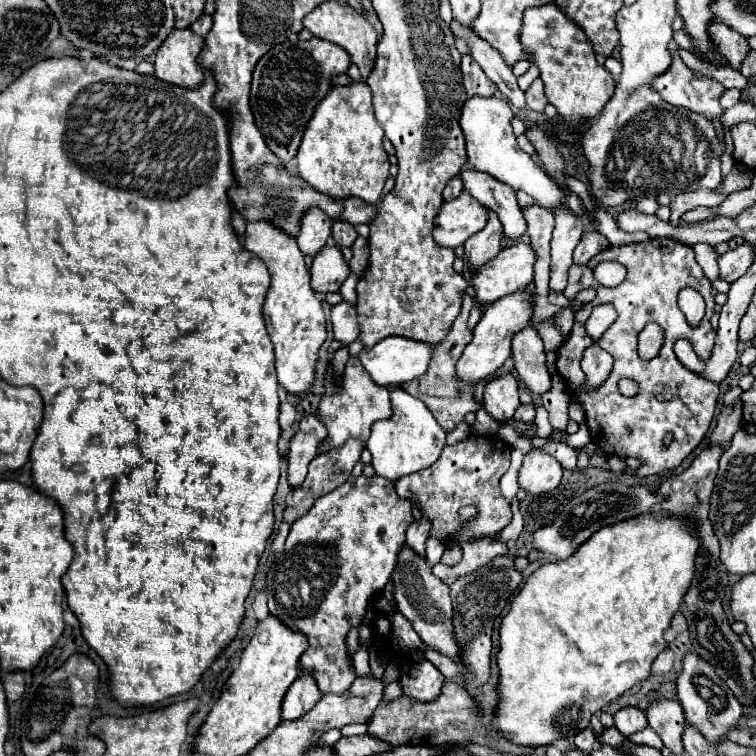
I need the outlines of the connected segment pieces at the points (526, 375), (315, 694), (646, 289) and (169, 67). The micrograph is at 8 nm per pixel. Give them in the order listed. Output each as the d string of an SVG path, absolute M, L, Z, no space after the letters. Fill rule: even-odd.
M527 327L513 337L513 357L515 371L531 393L543 395L551 391L551 375L545 363L543 341L533 327Z
M299 675L297 681L289 687L285 699L283 699L283 719L299 719L305 715L321 697L321 691L317 689L317 683L311 675Z
M663 237L663 239L649 239L645 243L631 243L631 245L619 245L619 247L611 245L601 253L597 253L587 265L571 265L569 285L563 291L563 295L569 301L573 301L575 295L587 287L597 289L597 297L591 303L587 303L579 313L575 313L573 331L557 351L557 371L567 381L571 397L575 401L577 399L583 401L587 425L591 427L595 443L605 453L643 459L643 465L641 465L643 477L675 469L707 435L715 415L717 397L719 397L719 385L695 375L689 369L683 369L673 351L673 343L677 339L687 339L691 345L699 345L701 359L711 357L713 327L709 319L715 307L713 295L711 295L711 283L703 275L703 269L697 265L693 249L689 245ZM601 261L617 261L625 265L627 267L625 281L617 287L599 285L593 277L593 267L597 267L597 263ZM683 287L693 287L695 291L699 291L707 305L705 319L695 329L687 325L685 315L677 307L677 293ZM601 303L613 303L619 313L617 321L597 341L601 349L613 355L615 365L611 375L599 389L589 393L579 393L577 389L579 385L583 385L583 371L579 367L579 361L583 357L583 351L589 347L589 343L593 343L585 331L585 321L591 315L591 309ZM649 321L657 321L665 329L665 343L661 353L655 359L643 361L637 355L637 335ZM621 377L629 377L639 383L639 393L635 397L623 397L619 393L617 381ZM669 431L675 435L675 439L669 447L663 447L663 437Z
M189 29L171 31L155 53L155 77L177 85L195 89L203 83L203 73L199 71L199 53L205 45L205 39L193 35Z

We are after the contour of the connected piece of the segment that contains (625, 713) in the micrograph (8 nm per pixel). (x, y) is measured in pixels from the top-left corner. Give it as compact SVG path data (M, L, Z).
M625 707L625 709L617 711L613 715L613 719L615 719L615 729L619 729L619 733L625 737L647 727L645 713L641 709L635 709L635 707Z

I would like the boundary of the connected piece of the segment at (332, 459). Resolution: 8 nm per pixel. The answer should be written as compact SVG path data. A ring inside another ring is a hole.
M349 439L343 447L317 455L311 461L305 483L293 491L293 507L285 509L285 521L293 523L295 519L303 517L317 497L323 497L343 485L343 481L351 477L351 469L359 461L363 449L363 441Z

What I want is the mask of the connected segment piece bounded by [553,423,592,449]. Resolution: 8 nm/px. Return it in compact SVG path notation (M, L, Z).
M582 423L580 425L580 429L575 434L568 434L557 429L555 429L553 432L555 434L564 436L564 443L576 449L581 449L586 444L592 442L590 430L586 423Z

